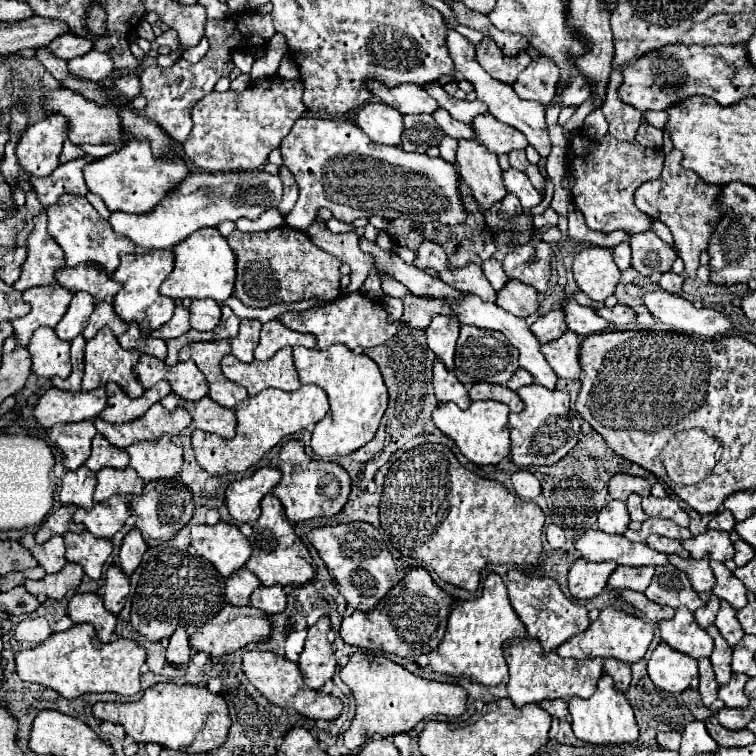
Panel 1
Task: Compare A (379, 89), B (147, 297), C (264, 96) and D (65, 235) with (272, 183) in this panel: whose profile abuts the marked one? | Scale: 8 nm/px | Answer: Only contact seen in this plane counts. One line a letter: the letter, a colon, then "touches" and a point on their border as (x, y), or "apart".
A: apart
B: touches (155, 248)
C: touches (232, 171)
D: touches (122, 235)

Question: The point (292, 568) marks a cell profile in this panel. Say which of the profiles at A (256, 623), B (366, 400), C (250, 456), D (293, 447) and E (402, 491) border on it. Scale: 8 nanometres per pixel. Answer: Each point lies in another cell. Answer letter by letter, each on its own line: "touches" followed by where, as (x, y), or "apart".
A: apart
B: apart
C: apart
D: touches (283, 508)
E: apart

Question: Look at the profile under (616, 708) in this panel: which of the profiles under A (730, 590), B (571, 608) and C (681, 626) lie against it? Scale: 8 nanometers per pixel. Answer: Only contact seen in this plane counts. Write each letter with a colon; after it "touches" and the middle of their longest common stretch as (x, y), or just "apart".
A: apart
B: apart
C: apart

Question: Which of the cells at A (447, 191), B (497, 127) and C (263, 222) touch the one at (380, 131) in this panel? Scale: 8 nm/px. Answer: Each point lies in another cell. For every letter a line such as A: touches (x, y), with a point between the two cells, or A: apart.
A: touches (371, 139)
B: apart
C: apart

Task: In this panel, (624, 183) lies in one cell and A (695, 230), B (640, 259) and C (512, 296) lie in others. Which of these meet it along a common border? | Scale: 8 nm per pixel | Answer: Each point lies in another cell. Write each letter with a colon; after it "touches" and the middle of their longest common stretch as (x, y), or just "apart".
A: touches (640, 185)
B: touches (640, 232)
C: apart

